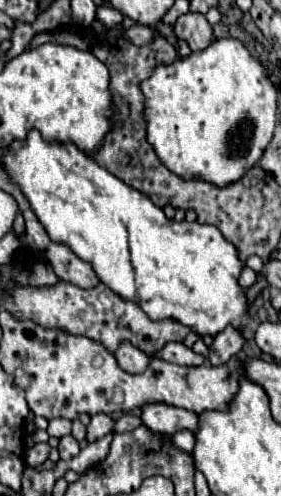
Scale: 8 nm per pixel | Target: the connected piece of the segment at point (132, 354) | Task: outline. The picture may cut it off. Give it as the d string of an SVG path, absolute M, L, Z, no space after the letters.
M123 340L123 344L119 344L115 358L117 358L119 366L131 374L143 372L149 364L149 356L145 352L139 352L139 348L135 348L133 344L127 344L127 340Z

